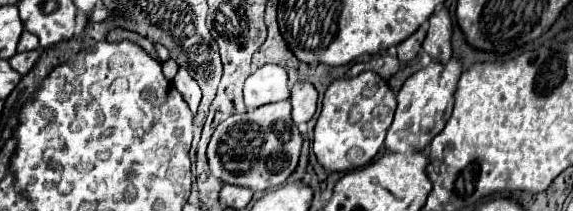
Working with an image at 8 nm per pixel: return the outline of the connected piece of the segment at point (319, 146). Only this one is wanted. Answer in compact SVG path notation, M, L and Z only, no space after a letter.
M364 71L352 79L330 83L324 95L322 113L314 127L314 155L326 171L352 171L374 159L386 139L396 109L396 93L386 79Z

